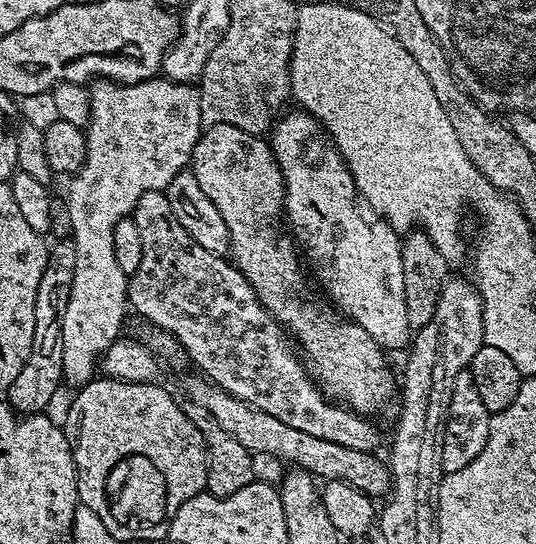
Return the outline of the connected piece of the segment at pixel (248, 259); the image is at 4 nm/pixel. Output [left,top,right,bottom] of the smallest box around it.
[191,124,399,416]

